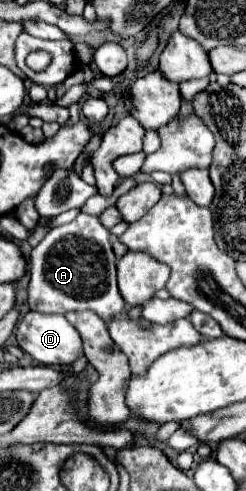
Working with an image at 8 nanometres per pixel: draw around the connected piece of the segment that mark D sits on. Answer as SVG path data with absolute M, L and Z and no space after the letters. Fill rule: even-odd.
M29 310L17 324L17 342L23 352L31 354L37 362L47 366L67 366L83 354L83 340L79 332L61 314L41 314Z

